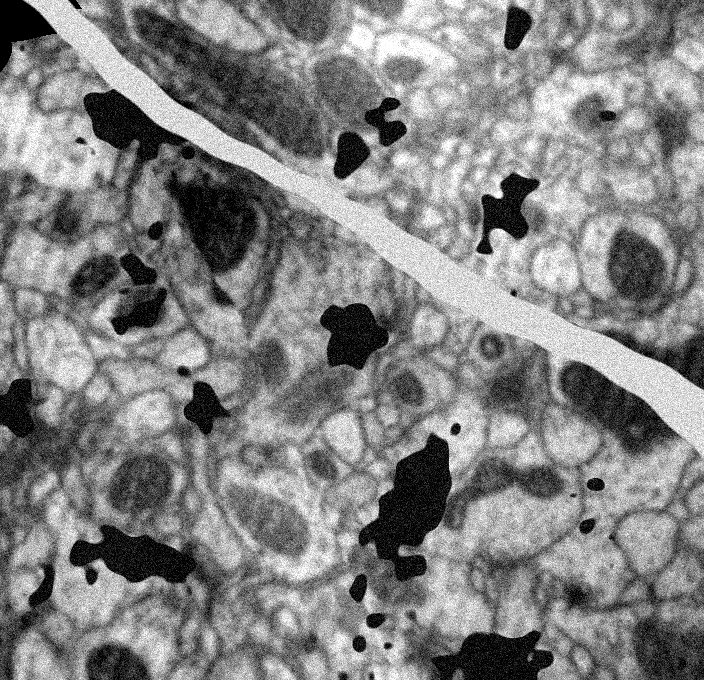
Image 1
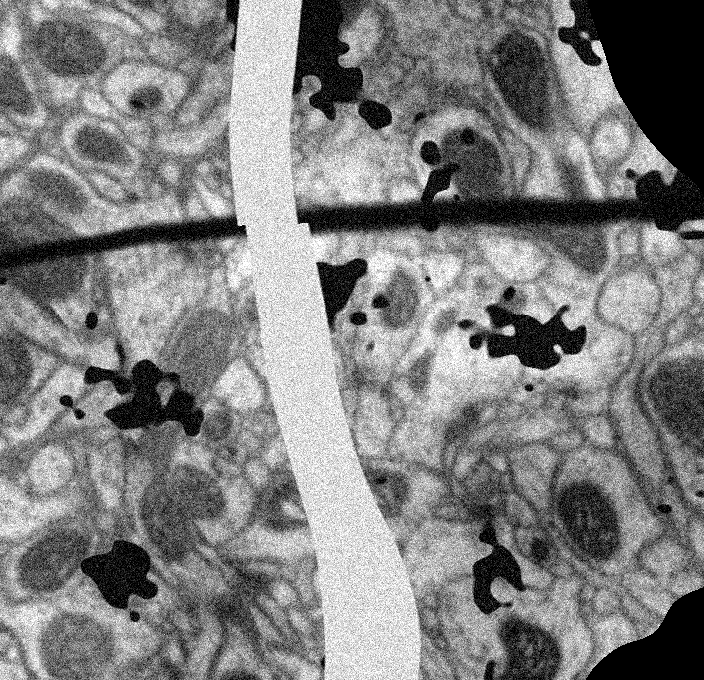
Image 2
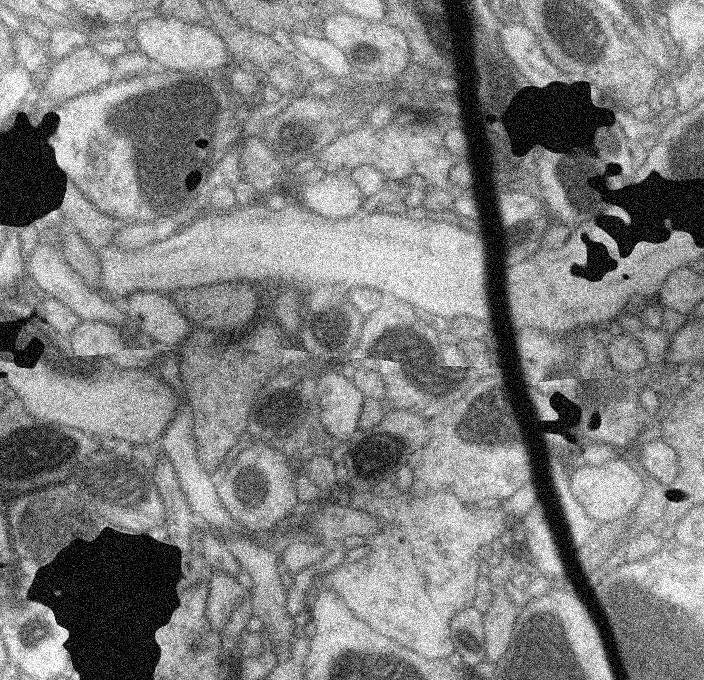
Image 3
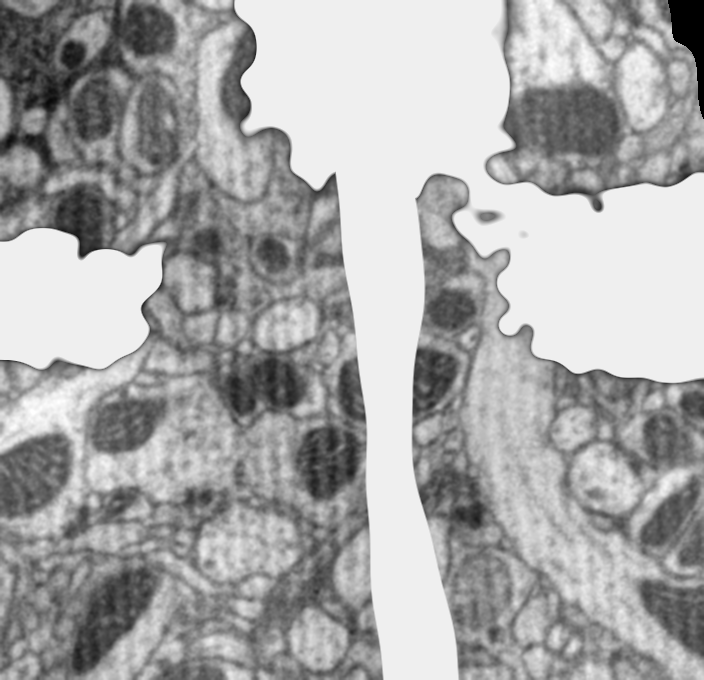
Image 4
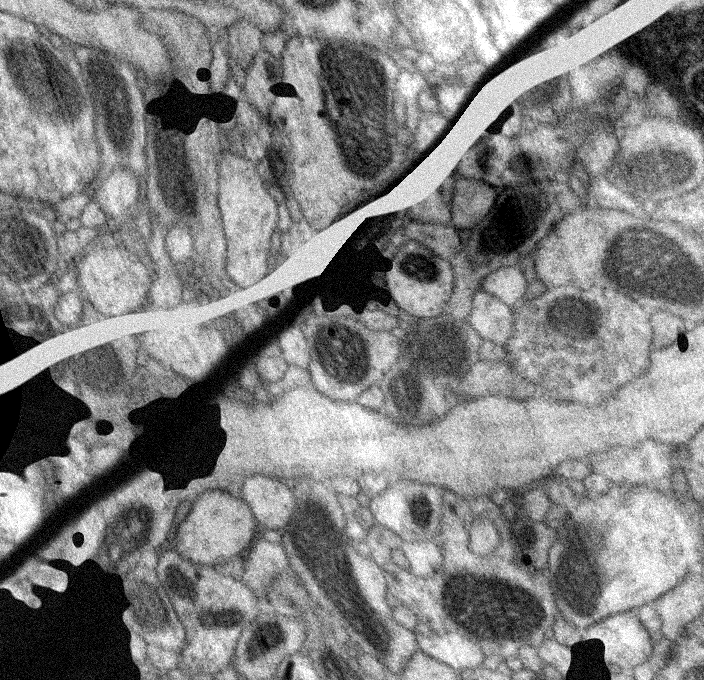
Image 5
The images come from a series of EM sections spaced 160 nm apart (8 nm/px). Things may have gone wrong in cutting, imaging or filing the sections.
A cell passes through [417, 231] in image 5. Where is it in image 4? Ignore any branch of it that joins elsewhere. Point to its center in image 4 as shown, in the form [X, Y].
[232, 328]

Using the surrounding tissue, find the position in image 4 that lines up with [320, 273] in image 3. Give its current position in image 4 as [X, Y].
[487, 285]

